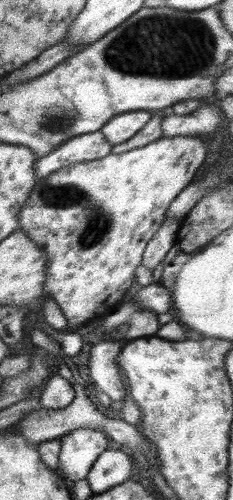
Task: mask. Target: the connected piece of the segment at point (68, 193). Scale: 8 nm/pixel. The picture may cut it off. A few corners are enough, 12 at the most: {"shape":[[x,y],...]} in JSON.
{"shape":[[198,136],[36,180],[19,230],[68,330],[122,302]]}

